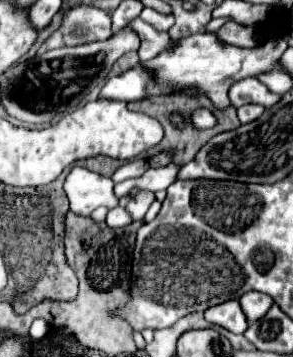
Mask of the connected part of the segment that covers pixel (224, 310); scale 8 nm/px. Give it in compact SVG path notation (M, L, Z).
M225 301L225 305L207 309L205 319L209 323L225 327L231 333L245 333L245 329L247 329L247 317L245 317L239 301Z

